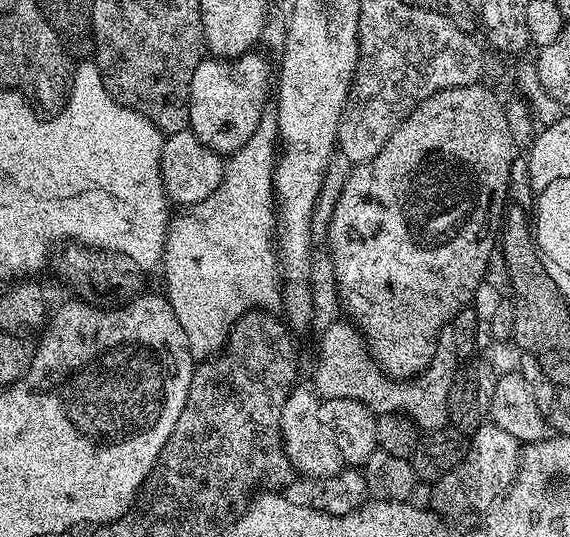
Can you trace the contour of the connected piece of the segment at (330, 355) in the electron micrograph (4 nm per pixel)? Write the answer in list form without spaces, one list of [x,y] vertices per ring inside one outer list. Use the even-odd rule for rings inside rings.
[[[336,321],[322,328],[319,339],[319,360],[315,363],[313,387],[323,399],[348,399],[361,401],[376,416],[399,411],[400,384],[386,371],[377,369],[375,356],[371,354],[366,339],[359,328],[350,321]]]

